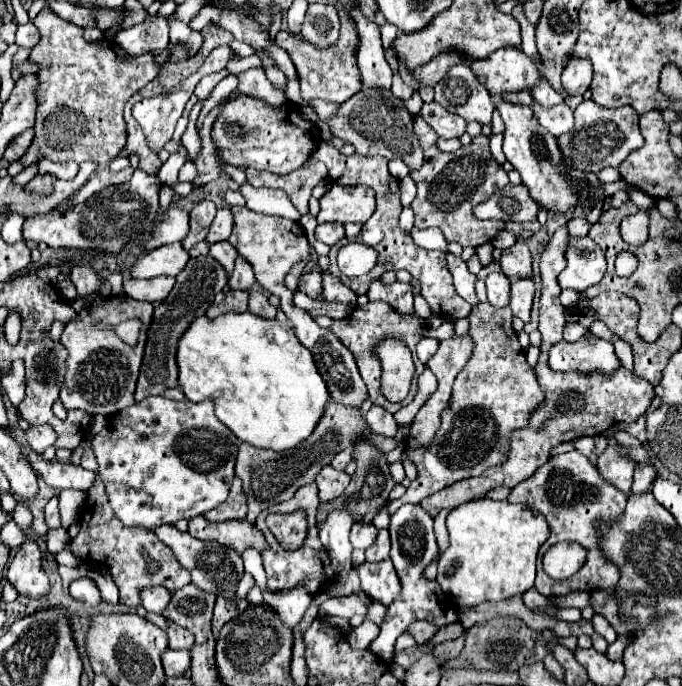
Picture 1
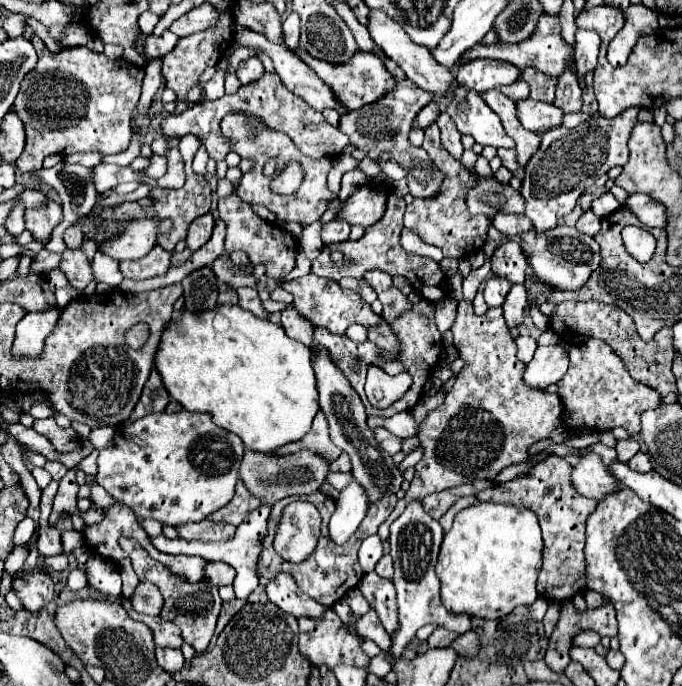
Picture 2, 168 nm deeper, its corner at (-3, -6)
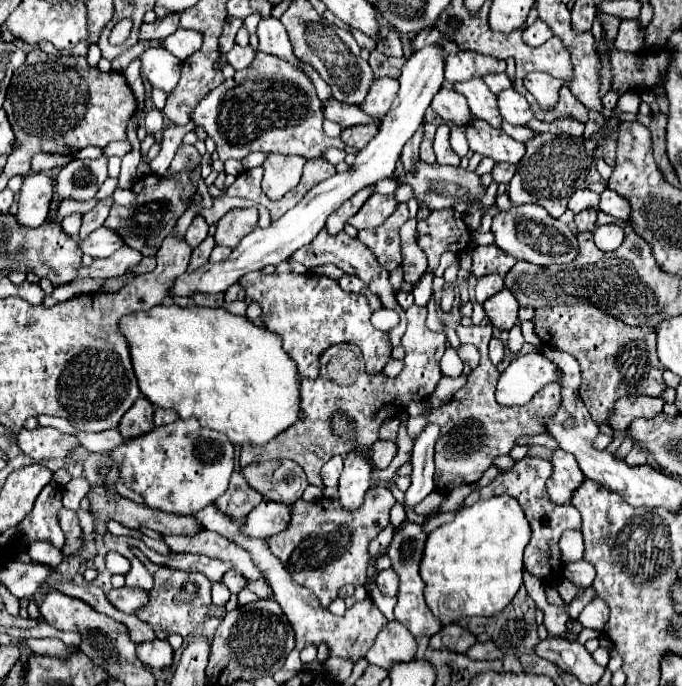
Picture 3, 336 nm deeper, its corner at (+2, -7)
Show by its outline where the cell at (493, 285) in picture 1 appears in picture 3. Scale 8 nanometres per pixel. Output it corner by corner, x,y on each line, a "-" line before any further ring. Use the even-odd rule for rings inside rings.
492,273
492,275
486,275
478,281
476,285
476,301
478,303
484,303
486,299
490,299
492,295
496,295
498,291
504,289
504,279
498,275
498,273

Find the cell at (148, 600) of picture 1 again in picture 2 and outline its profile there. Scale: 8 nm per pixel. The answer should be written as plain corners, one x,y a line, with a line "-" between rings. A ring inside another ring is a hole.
139,582
133,596
131,596
131,606
139,614
159,616
159,610
163,606
163,598
159,594
159,588
151,582

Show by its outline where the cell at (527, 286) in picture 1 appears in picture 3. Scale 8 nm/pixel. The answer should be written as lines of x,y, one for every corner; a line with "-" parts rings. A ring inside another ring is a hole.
502,289
498,295
490,297
484,301
484,311
490,317
492,325
498,329
512,329
512,325
518,319
518,301
514,299
514,295
510,295
510,291

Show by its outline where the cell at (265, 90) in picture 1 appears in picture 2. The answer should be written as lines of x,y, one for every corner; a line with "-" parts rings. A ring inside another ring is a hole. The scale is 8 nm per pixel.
257,56
249,58
249,60
243,60
237,68
237,78
241,80
241,84
247,84
247,82
255,82
255,78
261,78
261,74
265,72
261,60

